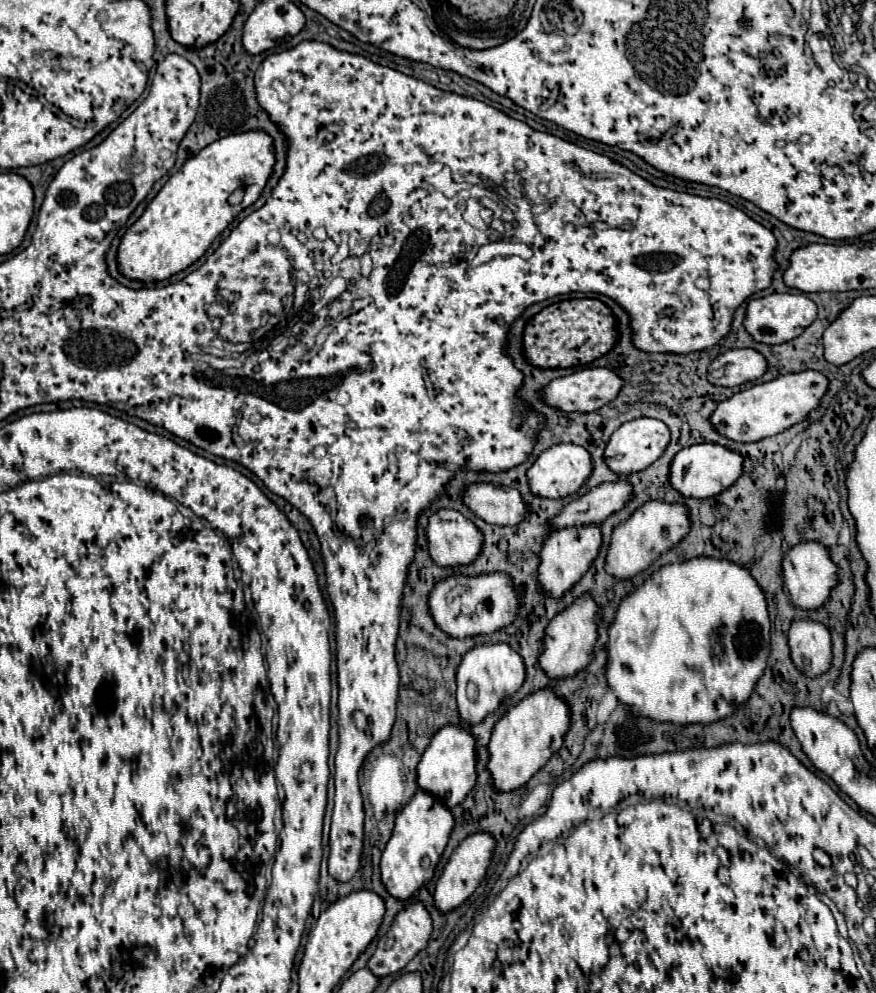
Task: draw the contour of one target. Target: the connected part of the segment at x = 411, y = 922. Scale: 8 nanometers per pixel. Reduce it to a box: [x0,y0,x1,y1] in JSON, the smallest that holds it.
[367,901,433,977]

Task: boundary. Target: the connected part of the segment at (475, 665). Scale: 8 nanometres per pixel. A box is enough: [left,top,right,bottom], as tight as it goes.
[457,643,525,723]

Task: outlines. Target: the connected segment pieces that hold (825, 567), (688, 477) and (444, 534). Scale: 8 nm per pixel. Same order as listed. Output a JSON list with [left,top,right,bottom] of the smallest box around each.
[[783,541,837,609],[671,443,743,499],[427,509,483,567]]

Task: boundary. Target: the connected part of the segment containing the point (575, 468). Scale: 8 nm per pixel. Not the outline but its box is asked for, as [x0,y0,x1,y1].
[527,445,593,499]

